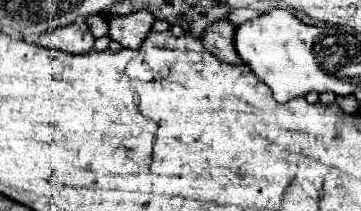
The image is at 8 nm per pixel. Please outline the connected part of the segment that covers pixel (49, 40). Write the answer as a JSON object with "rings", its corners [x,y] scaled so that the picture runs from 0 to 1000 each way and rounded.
{"rings":[[[199,109],[183,128],[155,128],[122,156],[105,194],[122,223],[188,251],[238,251],[260,223],[260,166],[238,128],[238,109]]]}

